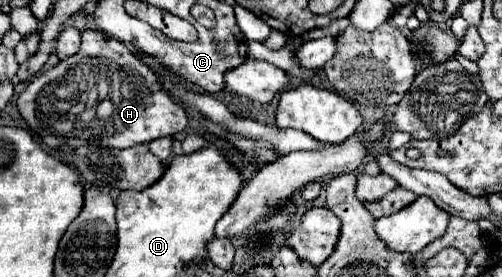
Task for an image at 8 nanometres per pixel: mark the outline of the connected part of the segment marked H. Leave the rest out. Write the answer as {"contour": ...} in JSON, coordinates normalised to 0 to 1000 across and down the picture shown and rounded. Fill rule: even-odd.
{"contour":[[[171,105],[171,199],[159,184],[124,213],[112,242],[80,264],[36,350],[36,401],[48,437],[72,473],[84,516],[100,538],[112,531],[163,531],[203,523],[251,538],[275,516],[299,516],[319,495],[359,480],[371,451],[371,401],[319,314],[315,285],[243,148],[223,141],[211,119]]]}

